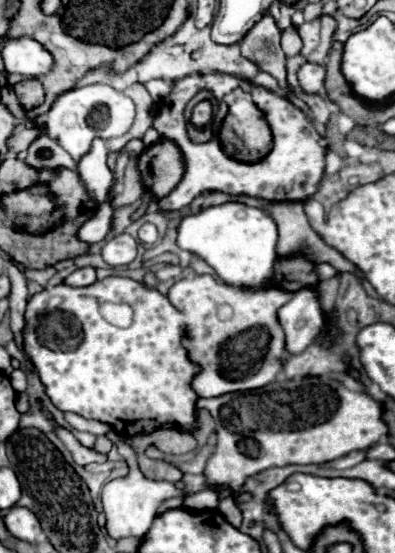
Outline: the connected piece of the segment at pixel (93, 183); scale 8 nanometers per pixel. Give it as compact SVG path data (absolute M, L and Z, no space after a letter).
M96 138L92 144L92 150L80 160L78 164L78 174L80 180L84 182L88 194L98 202L104 204L116 184L112 170L106 164L108 148L102 138Z

